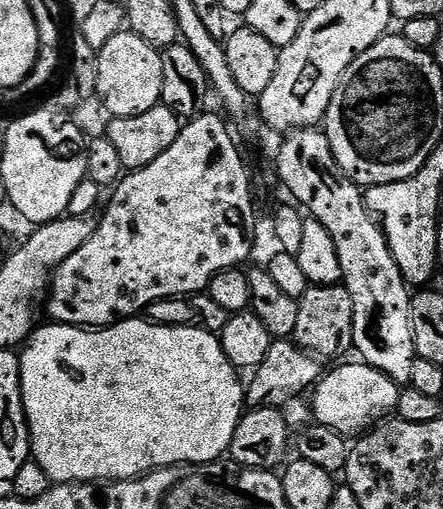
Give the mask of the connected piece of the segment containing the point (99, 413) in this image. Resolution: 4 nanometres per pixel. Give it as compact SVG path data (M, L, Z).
M129 318L127 320L118 320L115 324L110 324L106 328L77 328L74 324L58 324L55 322L47 322L35 329L32 335L28 337L23 345L20 357L20 393L24 399L24 416L28 419L28 435L32 442L32 456L34 463L42 466L42 470L46 470L49 481L56 484L78 484L81 482L103 482L105 480L132 480L136 476L144 476L147 472L155 472L158 468L169 468L175 464L210 464L221 459L220 456L229 451L234 438L234 430L238 426L242 413L246 408L246 388L240 384L241 373L230 362L230 358L226 358L226 354L220 345L219 335L206 331L205 328L190 328L182 324L153 324L147 318Z

